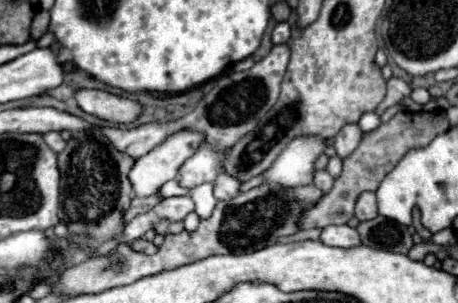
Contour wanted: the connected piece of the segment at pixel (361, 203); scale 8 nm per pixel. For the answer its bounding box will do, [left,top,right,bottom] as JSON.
[356,192,378,222]

